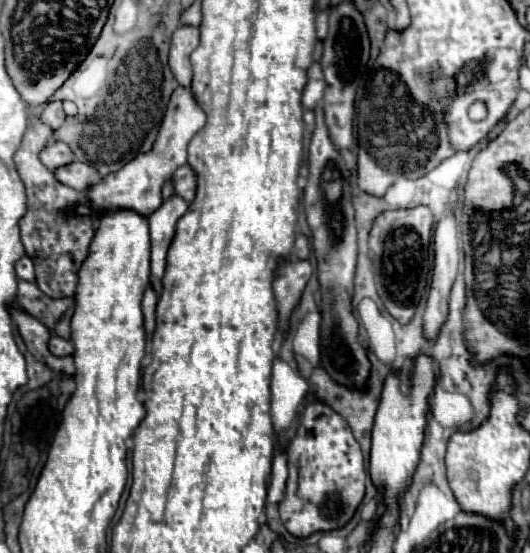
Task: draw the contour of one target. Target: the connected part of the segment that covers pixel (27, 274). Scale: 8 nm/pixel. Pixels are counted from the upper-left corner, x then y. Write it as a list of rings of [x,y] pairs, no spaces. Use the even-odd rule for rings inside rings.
[[[26,254],[16,262],[16,274],[22,280],[28,280],[28,282],[34,280],[34,264],[32,264],[32,260]]]

